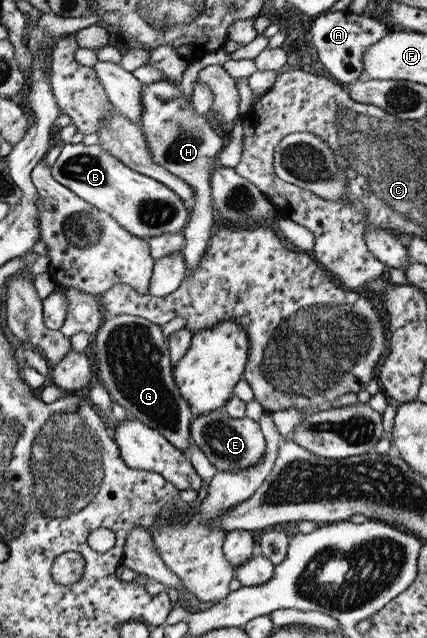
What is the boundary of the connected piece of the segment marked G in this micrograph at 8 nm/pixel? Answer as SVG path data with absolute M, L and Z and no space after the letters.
M131 315L103 317L103 322L96 334L92 336L91 347L94 351L95 360L98 364L98 376L102 385L111 397L111 400L122 406L134 420L138 420L160 433L187 458L187 449L191 439L188 432L192 412L188 408L182 396L177 392L172 381L172 364L169 363L169 353L166 342L162 339L160 326L145 320L144 318Z

